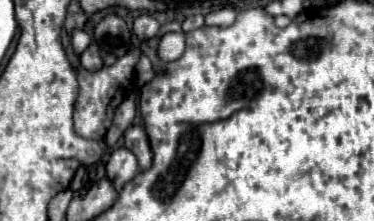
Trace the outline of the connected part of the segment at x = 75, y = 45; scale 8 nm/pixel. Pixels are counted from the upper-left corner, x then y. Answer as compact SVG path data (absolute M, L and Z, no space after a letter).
M74 29L74 31L72 31L72 49L74 49L78 55L90 45L90 41L92 41L92 37L90 37L86 31L82 31L82 29Z

